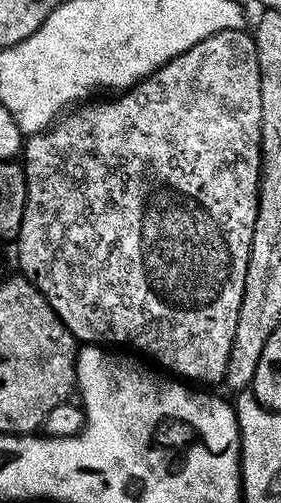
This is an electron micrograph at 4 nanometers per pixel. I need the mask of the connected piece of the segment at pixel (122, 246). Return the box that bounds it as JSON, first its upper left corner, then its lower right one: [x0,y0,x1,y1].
[17,28,261,386]

